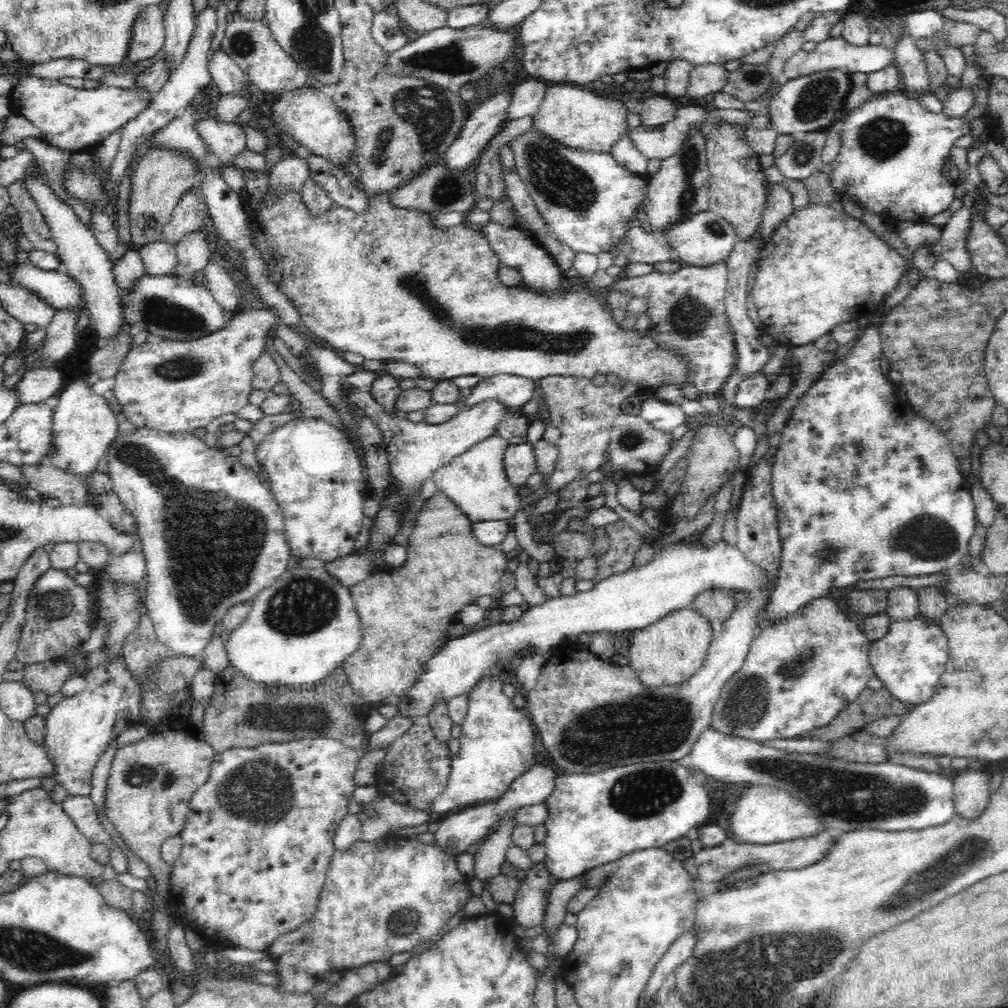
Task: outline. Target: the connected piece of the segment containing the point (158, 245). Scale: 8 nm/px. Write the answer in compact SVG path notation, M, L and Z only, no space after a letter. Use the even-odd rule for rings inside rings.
M160 238L156 242L136 248L144 270L150 276L170 276L172 270L176 268L176 249L172 243Z

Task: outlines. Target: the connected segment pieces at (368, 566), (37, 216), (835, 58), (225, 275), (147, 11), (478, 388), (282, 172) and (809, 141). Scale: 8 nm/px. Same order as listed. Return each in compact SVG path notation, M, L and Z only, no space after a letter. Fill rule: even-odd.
M355 553L326 561L323 568L332 576L336 576L336 581L343 582L344 585L351 586L351 588L374 572L370 556Z
M22 176L21 184L8 185L7 191L10 195L11 205L16 209L20 219L21 230L26 238L32 243L36 250L57 253L55 237L52 236L50 226L44 219L44 214L40 213L39 205L36 204L34 197L28 194L26 187L26 177Z
M841 36L837 38L828 38L819 42L814 50L803 51L800 49L796 54L788 57L784 62L783 77L785 80L793 80L793 77L800 77L806 74L821 72L821 69L844 68L848 74L857 72L868 75L872 72L879 72L892 64L894 53L892 48L884 47L881 43L877 45L866 44L866 46L854 46L848 44Z
M210 261L199 276L208 290L215 297L215 301L229 312L240 310L240 294L236 290L236 281L232 280L231 273L219 261Z
M156 4L146 6L136 17L132 25L129 61L138 62L152 58L163 48L166 42L164 17L160 5Z
M499 374L481 379L471 388L470 394L463 399L463 402L472 406L486 400L497 400L509 410L515 410L519 406L524 406L529 400L537 398L537 393L536 380L512 374Z
M284 152L284 156L274 164L269 172L268 184L296 185L302 193L302 186L310 176L310 161L300 158L292 152Z
M826 130L812 131L800 135L790 146L790 149L776 158L774 164L786 178L803 181L822 166L821 155L826 140Z

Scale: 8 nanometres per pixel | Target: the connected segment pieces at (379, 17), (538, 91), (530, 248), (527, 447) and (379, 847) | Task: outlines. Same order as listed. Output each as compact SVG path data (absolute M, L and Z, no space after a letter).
M382 10L375 13L371 35L382 48L391 53L410 42L408 36L411 35L411 30L396 16Z
M528 78L513 89L512 102L506 114L505 123L524 116L533 116L543 104L545 94L549 88L548 83L538 78Z
M490 221L482 229L487 235L491 249L499 256L500 266L515 268L522 275L521 286L544 291L544 293L546 289L562 288L563 270L546 248L540 248L538 244L534 244L534 240L528 238L524 232L514 228L504 228L498 223Z
M533 443L511 444L504 449L503 465L509 483L519 488L536 471Z
M389 835L387 838L378 842L364 842L360 839L348 848L348 850L340 851L336 849L334 855L331 856L330 870L327 872L326 882L323 884L323 892L319 896L318 907L316 907L314 916L295 931L288 932L288 934L276 939L265 950L265 958L272 960L276 965L275 970L277 971L274 971L274 974L280 978L280 981L276 982L276 984L280 989L286 989L286 991L311 992L313 986L322 981L326 974L332 971L340 970L344 972L352 968L358 968L360 965L388 961L393 954L411 951L414 946L418 946L422 942L430 942L458 910L465 908L465 904L470 898L469 880L470 875L466 875L466 873L460 871L457 867L456 859L452 855L446 854L437 844L432 846L431 844L420 842L416 838L402 838Z

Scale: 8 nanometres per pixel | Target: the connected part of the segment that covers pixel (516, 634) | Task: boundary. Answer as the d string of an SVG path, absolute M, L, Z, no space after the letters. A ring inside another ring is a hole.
M721 539L720 542L716 542L714 546L708 546L708 548L702 548L700 544L670 544L650 564L634 568L634 570L626 570L624 573L616 573L612 577L596 583L594 588L588 592L576 592L574 595L559 598L550 597L543 604L530 606L515 622L504 623L500 620L482 630L472 632L467 630L467 633L459 638L448 638L444 646L425 662L425 670L416 679L414 686L406 690L405 695L397 704L397 714L411 716L416 722L425 721L439 701L450 701L460 695L470 694L475 684L488 674L488 671L497 662L506 664L508 660L519 656L526 646L536 646L544 655L548 655L562 644L561 641L565 637L578 636L583 633L610 632L613 634L625 630L634 631L647 628L660 622L672 610L688 607L703 591L725 589L733 593L748 594L750 590L758 590L758 588L770 584L765 576L761 568L749 562L738 547L728 544L726 540Z

